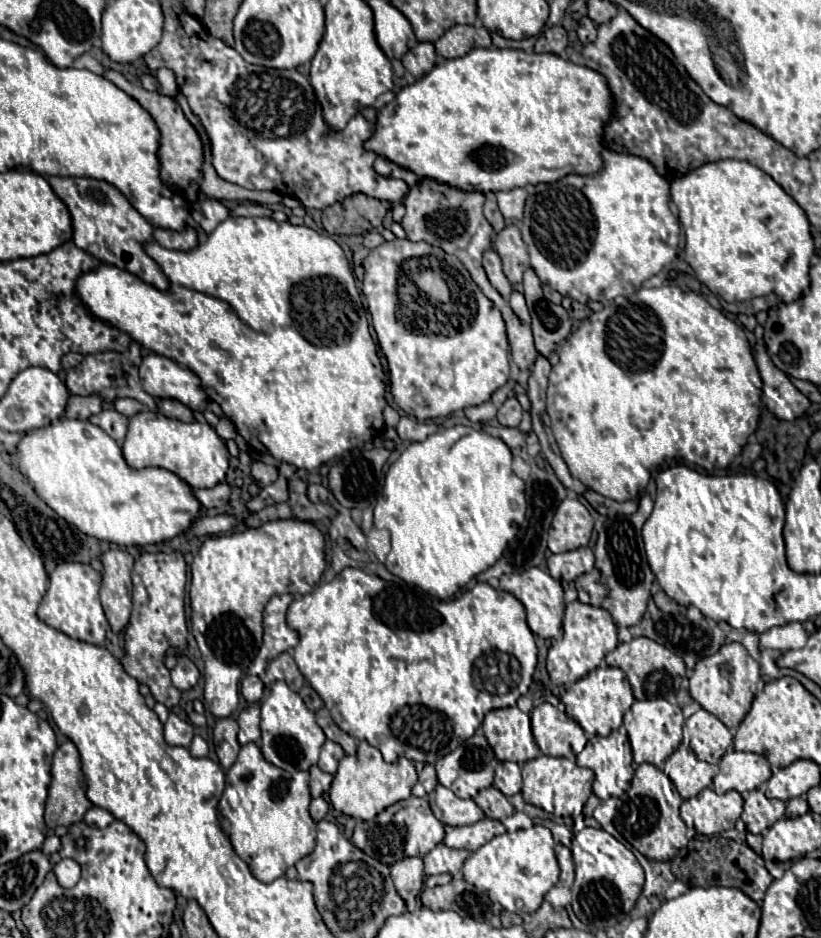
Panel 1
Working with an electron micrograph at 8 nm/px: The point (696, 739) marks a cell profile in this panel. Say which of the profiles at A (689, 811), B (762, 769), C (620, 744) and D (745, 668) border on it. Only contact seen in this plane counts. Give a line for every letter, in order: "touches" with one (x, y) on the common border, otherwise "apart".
A: apart
B: touches (724, 754)
C: apart
D: touches (716, 717)

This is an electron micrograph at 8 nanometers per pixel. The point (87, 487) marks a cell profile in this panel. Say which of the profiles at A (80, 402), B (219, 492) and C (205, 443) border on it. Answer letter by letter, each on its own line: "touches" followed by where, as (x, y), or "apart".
A: touches (75, 418)
B: touches (197, 500)
C: touches (154, 466)

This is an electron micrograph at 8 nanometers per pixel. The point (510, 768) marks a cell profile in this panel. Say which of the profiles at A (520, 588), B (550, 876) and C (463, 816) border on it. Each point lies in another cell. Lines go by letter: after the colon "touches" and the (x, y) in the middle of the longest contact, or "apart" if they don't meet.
A: apart
B: apart
C: apart

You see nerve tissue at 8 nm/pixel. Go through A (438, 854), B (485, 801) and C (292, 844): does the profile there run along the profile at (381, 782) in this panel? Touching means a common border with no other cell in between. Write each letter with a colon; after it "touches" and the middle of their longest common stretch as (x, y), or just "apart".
A: apart
B: apart
C: apart

